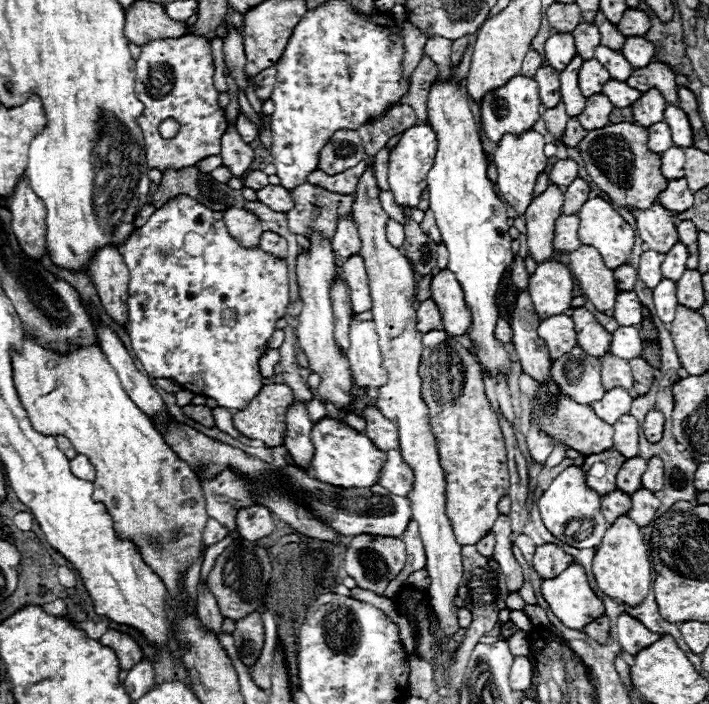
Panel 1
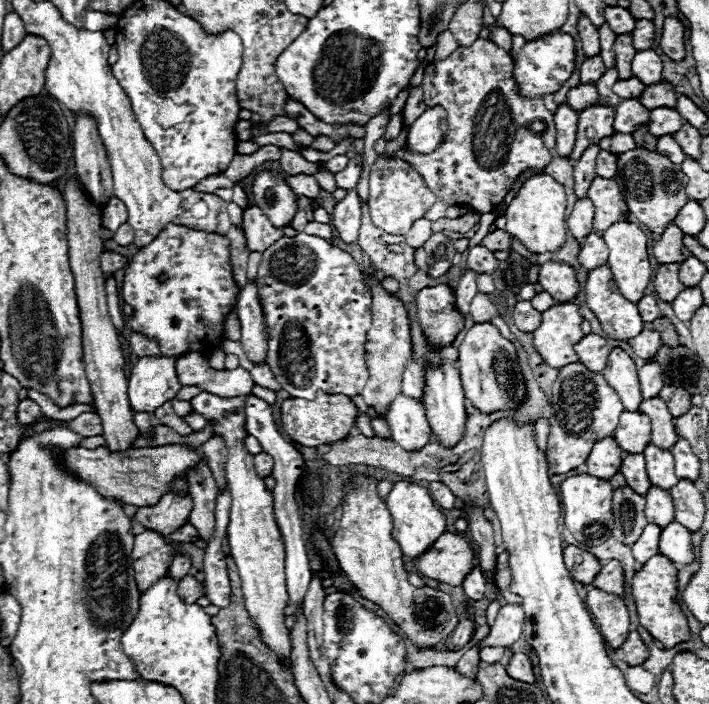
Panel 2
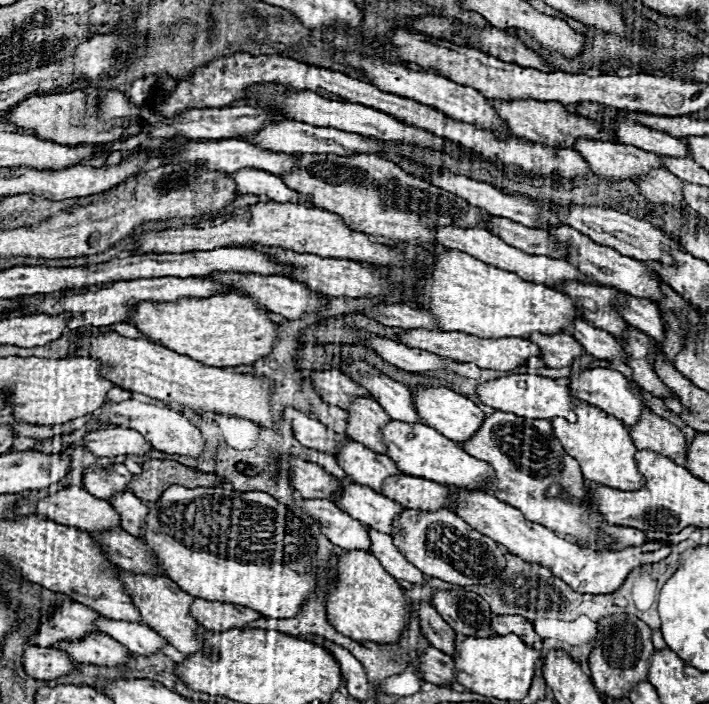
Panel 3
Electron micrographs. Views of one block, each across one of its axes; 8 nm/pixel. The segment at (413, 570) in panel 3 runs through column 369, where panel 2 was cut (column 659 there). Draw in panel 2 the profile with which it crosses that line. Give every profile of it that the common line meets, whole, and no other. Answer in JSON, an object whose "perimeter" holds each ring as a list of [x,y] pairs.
{"perimeter":[[[646,524],[644,532],[640,534],[640,540],[636,540],[636,544],[630,546],[634,560],[644,564],[650,556],[658,554],[658,538],[660,538],[660,526]]]}

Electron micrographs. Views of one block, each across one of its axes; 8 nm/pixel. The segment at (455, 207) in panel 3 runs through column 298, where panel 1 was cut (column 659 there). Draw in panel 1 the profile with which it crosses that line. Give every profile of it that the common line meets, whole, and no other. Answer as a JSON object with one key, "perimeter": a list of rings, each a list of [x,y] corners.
{"perimeter":[[[620,122],[590,130],[578,148],[594,184],[626,210],[650,208],[656,204],[656,196],[668,186],[668,178],[660,170],[660,154],[648,150],[648,130],[644,126]]]}

